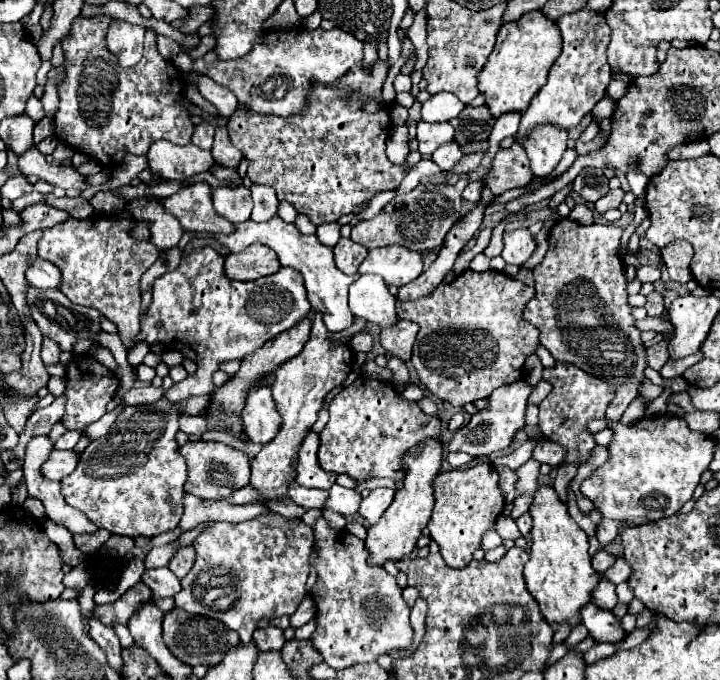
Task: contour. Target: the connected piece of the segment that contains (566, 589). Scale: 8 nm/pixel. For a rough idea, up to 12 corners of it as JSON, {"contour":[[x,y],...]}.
{"contour":[[554,486],[530,506],[526,588],[548,622],[580,622],[598,584],[588,536]]}

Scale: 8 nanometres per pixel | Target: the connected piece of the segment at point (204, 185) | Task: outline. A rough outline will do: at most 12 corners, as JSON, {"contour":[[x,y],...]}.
{"contour":[[194,182],[162,200],[188,232],[224,232],[212,186]]}

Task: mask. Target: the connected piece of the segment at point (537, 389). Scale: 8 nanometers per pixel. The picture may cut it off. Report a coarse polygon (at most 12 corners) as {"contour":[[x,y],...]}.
{"contour":[[540,380],[530,398],[528,404],[540,404],[552,386],[544,380]]}

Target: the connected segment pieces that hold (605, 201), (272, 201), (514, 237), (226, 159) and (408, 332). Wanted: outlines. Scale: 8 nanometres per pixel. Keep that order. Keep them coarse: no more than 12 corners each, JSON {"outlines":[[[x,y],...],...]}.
{"outlines":[[[610,190],[594,206],[600,214],[618,208],[624,190]],[[252,186],[252,220],[276,214],[278,198],[272,188]],[[528,228],[504,232],[502,258],[522,266],[536,250]],[[226,128],[216,130],[212,156],[224,166],[238,166],[242,152]],[[398,320],[382,330],[388,354],[408,362],[418,324]]]}

